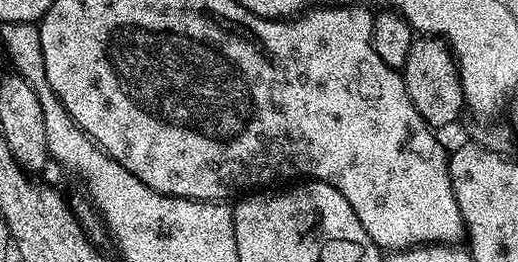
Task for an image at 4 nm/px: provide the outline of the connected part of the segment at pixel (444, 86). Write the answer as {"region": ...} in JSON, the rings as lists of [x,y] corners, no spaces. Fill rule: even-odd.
{"region":[[[436,35],[414,38],[411,53],[407,53],[403,78],[407,85],[407,97],[411,97],[411,105],[419,109],[419,117],[423,117],[423,121],[427,121],[430,127],[449,127],[460,117],[461,111],[466,110],[457,60],[444,39],[438,39]]]}

